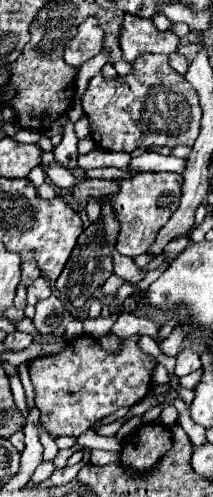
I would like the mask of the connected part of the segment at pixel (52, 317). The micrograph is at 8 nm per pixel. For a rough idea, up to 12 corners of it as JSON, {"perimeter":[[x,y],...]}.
{"perimeter":[[52,294],[36,304],[32,324],[38,334],[64,328],[68,340],[82,336],[72,318]]}

